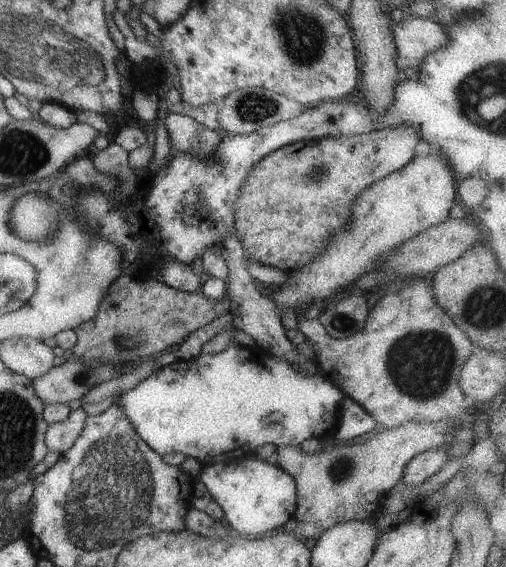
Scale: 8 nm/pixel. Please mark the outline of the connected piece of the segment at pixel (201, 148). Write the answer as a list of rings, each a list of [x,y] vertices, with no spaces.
[[[167,112],[164,125],[176,152],[207,158],[221,140],[216,130],[207,129],[187,115]]]

